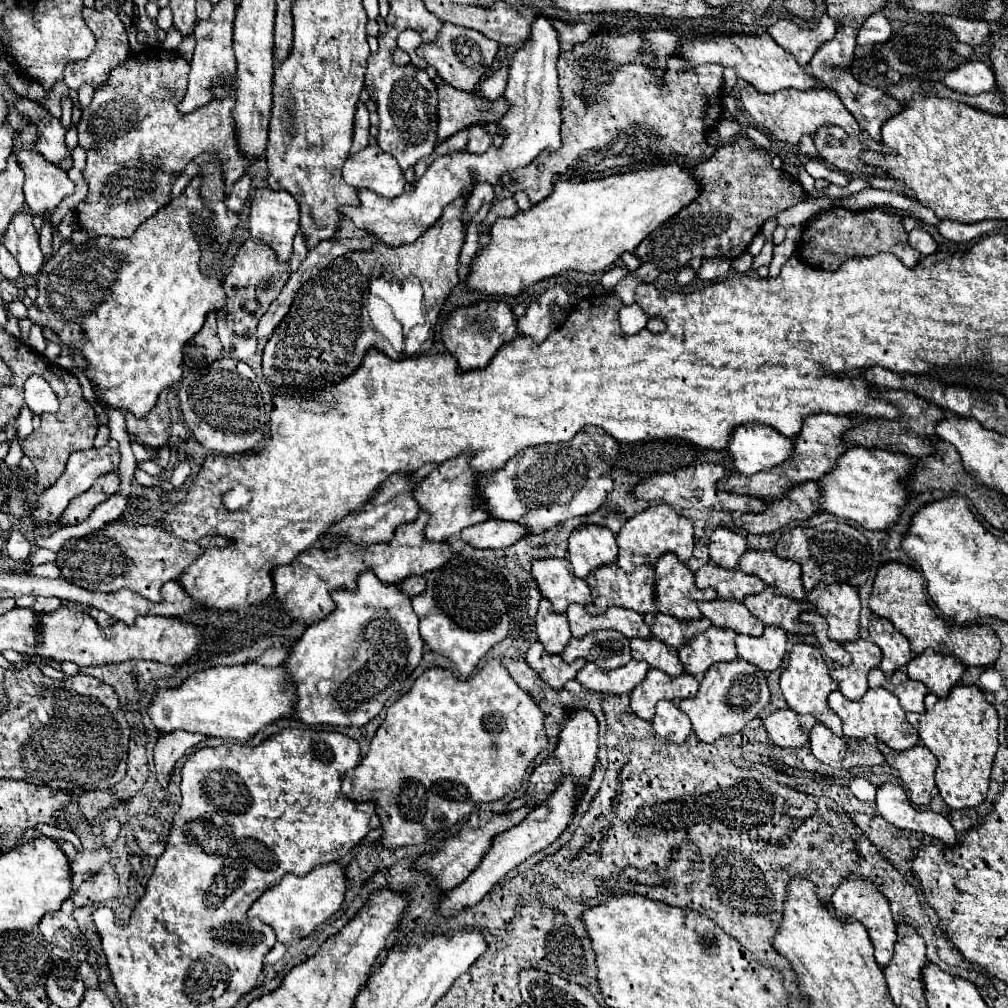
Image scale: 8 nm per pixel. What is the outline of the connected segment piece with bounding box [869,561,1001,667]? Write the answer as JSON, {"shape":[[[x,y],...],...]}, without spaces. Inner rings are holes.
{"shape":[[[889,561],[879,567],[873,583],[873,593],[869,597],[869,609],[889,619],[897,631],[901,631],[909,643],[913,653],[923,653],[925,649],[939,651],[941,655],[955,655],[961,659],[963,665],[977,665],[977,667],[989,667],[997,661],[1001,643],[995,635],[995,631],[989,625],[971,625],[971,627],[959,627],[959,625],[947,625],[935,609],[925,601],[925,577],[919,573],[917,567],[905,565],[899,561]]]}

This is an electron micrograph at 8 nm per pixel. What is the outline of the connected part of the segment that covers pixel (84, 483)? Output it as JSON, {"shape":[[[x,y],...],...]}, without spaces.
{"shape":[[[105,445],[105,447],[101,447],[101,449],[93,447],[93,449],[87,449],[87,451],[75,451],[75,453],[69,457],[67,469],[65,469],[65,473],[59,477],[59,481],[39,497],[39,503],[35,505],[33,515],[35,515],[39,521],[45,521],[45,523],[51,523],[51,521],[57,523],[57,521],[61,519],[61,513],[67,509],[67,505],[69,505],[69,501],[71,501],[73,497],[77,497],[77,495],[83,493],[87,487],[91,487],[97,477],[107,475],[107,473],[117,473],[117,469],[119,469],[119,459],[121,459],[119,451],[117,451],[117,449],[111,449],[109,445]]]}

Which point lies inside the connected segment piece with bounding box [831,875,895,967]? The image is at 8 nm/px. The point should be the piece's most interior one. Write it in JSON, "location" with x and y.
{"location":[857,898]}

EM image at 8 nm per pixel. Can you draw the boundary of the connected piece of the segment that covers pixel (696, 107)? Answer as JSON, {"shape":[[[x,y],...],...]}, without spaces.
{"shape":[[[623,19],[617,27],[623,29],[623,35],[597,35],[587,41],[587,45],[577,45],[571,53],[561,53],[557,63],[559,73],[559,91],[561,91],[561,149],[545,149],[531,165],[523,169],[513,169],[501,177],[507,191],[525,191],[529,203],[535,205],[535,191],[551,189],[557,177],[579,177],[585,179],[589,173],[599,173],[605,169],[645,169],[659,165],[657,161],[667,161],[665,157],[691,157],[697,159],[707,147],[707,131],[717,123],[721,115],[721,83],[723,67],[721,65],[703,65],[697,69],[685,69],[679,57],[669,59],[669,69],[663,75],[667,81],[665,87],[655,83],[655,75],[639,63],[641,55],[641,37],[639,29],[645,29],[651,19]]]}

